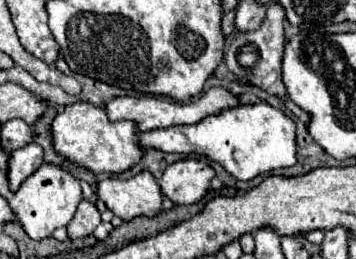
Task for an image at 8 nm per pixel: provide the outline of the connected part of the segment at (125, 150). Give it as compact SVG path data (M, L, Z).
M72 103L58 111L50 125L54 151L76 163L94 175L98 173L122 173L140 161L144 149L136 149L136 125L132 121L108 121L104 107L88 103Z

